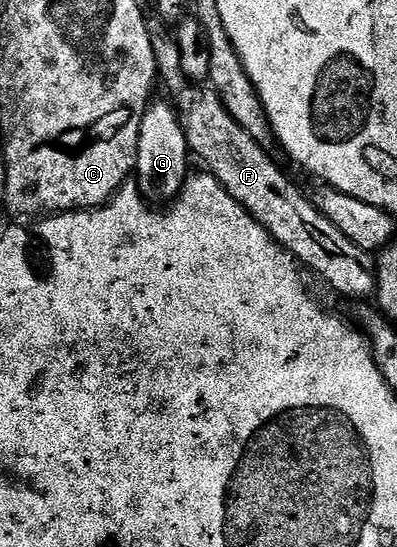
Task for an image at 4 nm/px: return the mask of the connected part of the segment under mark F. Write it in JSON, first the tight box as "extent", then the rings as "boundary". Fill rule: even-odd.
{"extent":[155,38,376,300],"boundary":[[[157,38],[155,44],[158,75],[162,80],[162,87],[172,94],[170,99],[180,115],[180,124],[186,133],[189,152],[195,158],[197,155],[208,166],[205,167],[207,174],[213,175],[226,189],[226,193],[234,197],[234,201],[241,203],[272,234],[272,240],[296,258],[301,268],[309,272],[312,270],[318,278],[325,279],[340,295],[349,295],[352,299],[371,300],[376,293],[376,264],[373,256],[369,252],[358,249],[358,245],[354,245],[354,241],[350,241],[346,233],[340,232],[335,225],[330,225],[330,221],[326,221],[326,217],[318,210],[315,202],[309,196],[307,199],[296,188],[295,181],[288,179],[287,173],[264,152],[265,144],[250,137],[250,133],[246,133],[246,129],[242,129],[242,125],[238,125],[238,121],[230,117],[216,91],[186,77],[180,64],[180,51],[171,38]]]}

